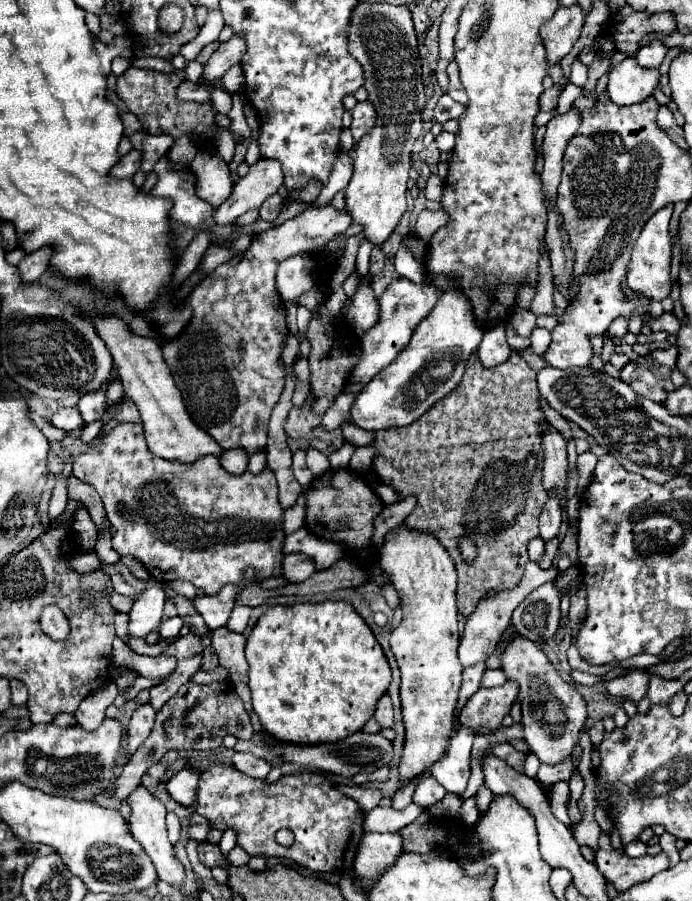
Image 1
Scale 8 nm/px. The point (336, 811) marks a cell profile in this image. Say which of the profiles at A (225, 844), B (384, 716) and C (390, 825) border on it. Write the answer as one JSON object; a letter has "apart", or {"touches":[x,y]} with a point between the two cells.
{"A":{"touches":[234,831]},"B":"apart","C":{"touches":[363,823]}}

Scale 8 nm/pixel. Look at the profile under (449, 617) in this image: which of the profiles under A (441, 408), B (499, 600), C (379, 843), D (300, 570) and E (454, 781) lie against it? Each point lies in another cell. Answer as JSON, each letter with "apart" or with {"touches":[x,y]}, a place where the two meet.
{"A":{"touches":[447,554]},"B":{"touches":[457,653]},"C":"apart","D":"apart","E":{"touches":[445,753]}}

